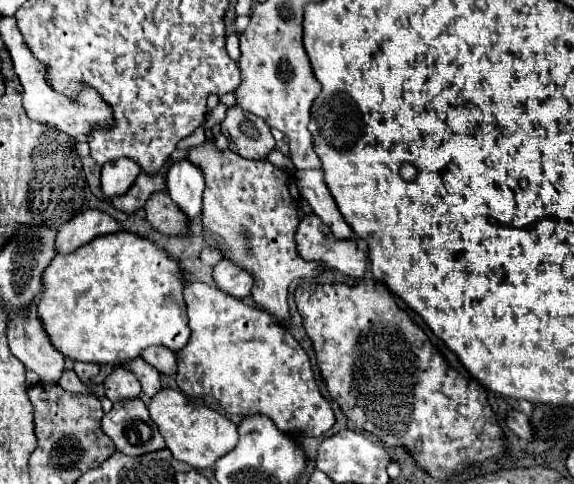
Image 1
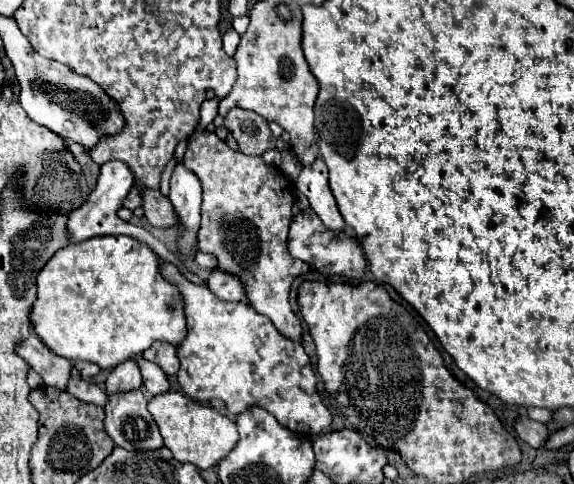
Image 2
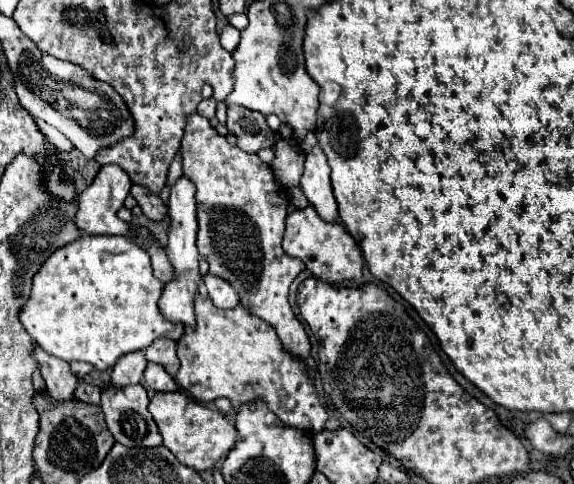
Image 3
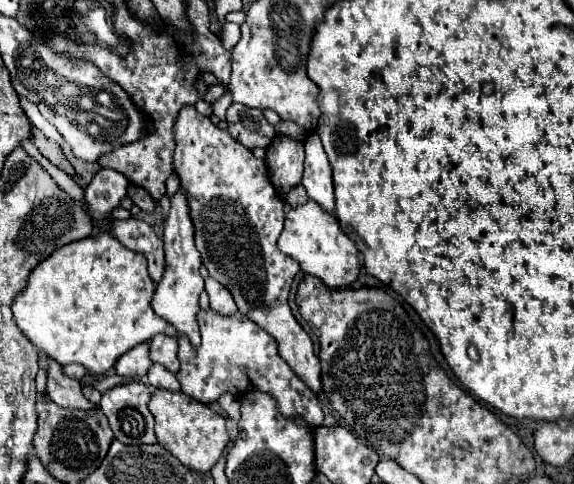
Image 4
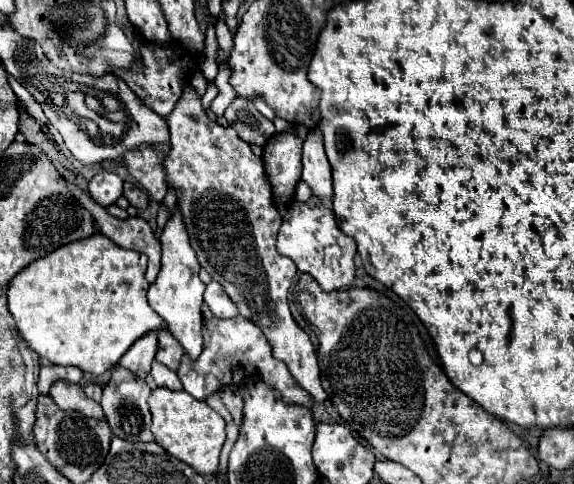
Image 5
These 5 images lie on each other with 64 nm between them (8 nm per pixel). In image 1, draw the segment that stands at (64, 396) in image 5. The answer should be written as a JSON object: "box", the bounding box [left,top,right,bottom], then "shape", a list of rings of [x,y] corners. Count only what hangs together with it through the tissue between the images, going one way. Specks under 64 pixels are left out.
{"box":[6,306,64,384],"shape":[[[34,306],[14,312],[6,334],[12,354],[18,356],[28,370],[36,372],[42,382],[56,384],[60,380],[64,356],[52,348],[52,342],[48,340]]]}

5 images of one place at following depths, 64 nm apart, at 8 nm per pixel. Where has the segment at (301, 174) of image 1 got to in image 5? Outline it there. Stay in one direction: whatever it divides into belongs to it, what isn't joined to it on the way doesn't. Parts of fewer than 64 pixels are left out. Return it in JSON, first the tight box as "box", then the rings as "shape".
{"box":[302,130,332,198],"shape":[[[320,130],[308,132],[308,136],[304,140],[302,162],[304,162],[302,180],[310,186],[312,194],[316,198],[332,198],[332,172],[330,172],[328,158],[324,154]]]}

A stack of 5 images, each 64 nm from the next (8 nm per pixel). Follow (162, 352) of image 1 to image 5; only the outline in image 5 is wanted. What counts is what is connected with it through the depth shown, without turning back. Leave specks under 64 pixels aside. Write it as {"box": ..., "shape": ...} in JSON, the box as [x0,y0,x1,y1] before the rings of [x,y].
{"box":[156,330,184,372],"shape":[[[160,330],[160,332],[158,332],[156,360],[176,372],[182,354],[184,354],[184,348],[180,348],[180,342],[178,342],[168,330]]]}

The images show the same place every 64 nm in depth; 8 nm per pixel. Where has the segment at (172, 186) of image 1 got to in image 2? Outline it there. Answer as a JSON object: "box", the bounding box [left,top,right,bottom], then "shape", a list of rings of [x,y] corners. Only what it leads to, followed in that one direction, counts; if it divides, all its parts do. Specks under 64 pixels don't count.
{"box":[170,164,202,254],"shape":[[[178,164],[170,178],[170,194],[176,214],[186,228],[180,236],[180,254],[192,254],[196,232],[200,228],[200,204],[202,204],[202,184],[198,176]]]}

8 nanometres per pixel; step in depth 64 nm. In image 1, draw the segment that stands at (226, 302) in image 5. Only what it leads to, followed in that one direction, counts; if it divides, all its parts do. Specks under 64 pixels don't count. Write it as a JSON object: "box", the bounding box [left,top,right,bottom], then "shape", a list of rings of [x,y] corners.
{"box":[214,258,252,298],"shape":[[[222,258],[214,266],[214,280],[216,280],[218,288],[230,296],[236,296],[236,298],[250,296],[252,274],[244,272],[244,268],[240,268],[236,262]]]}

